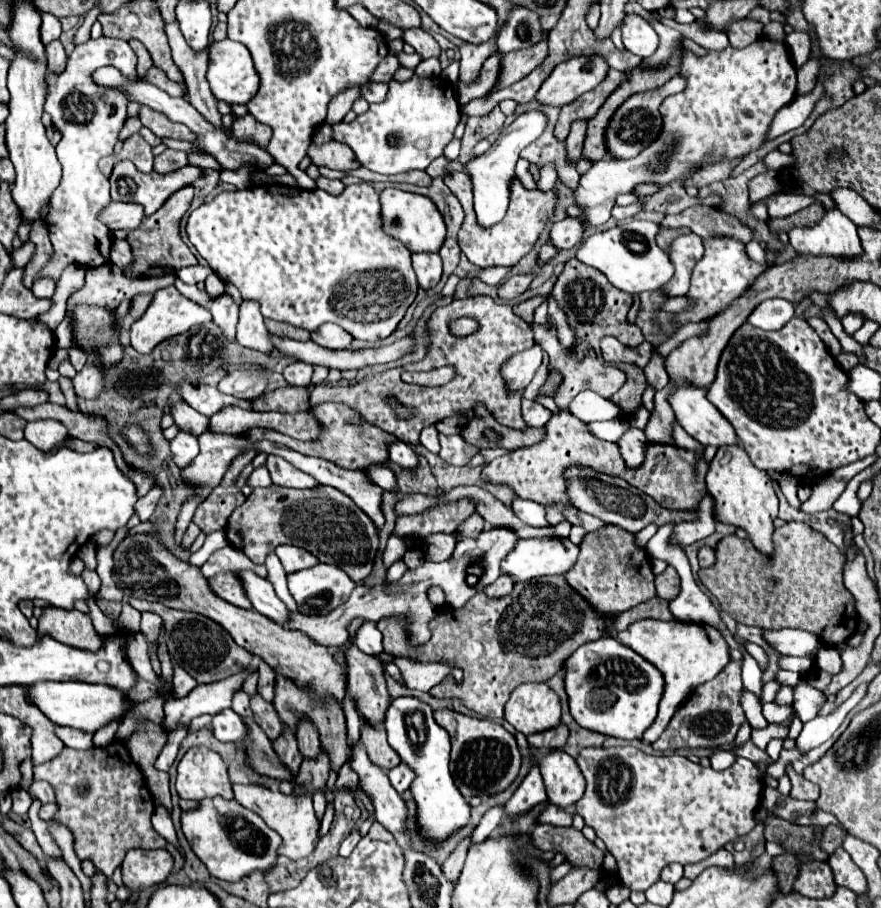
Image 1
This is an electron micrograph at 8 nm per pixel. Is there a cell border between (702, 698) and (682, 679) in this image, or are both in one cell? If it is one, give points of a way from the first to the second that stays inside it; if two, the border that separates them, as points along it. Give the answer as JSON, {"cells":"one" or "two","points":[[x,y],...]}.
{"cells":"two","points":[[652,745],[665,732],[674,714],[688,700],[692,692],[695,692],[704,682],[716,678],[731,662],[731,659]]}

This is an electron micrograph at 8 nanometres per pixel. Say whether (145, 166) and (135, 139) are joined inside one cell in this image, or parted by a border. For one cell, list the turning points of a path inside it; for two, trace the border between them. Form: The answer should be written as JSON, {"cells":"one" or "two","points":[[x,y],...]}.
{"cells":"one","points":[[133,153]]}

